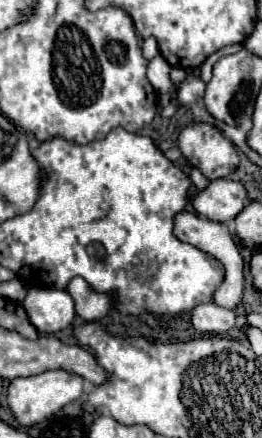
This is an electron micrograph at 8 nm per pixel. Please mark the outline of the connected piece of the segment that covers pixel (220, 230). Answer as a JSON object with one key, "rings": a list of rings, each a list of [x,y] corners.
{"rings":[[[181,212],[175,218],[175,236],[181,242],[187,242],[187,244],[191,244],[191,246],[195,246],[195,248],[215,256],[223,264],[225,280],[223,280],[223,284],[215,292],[215,304],[225,306],[225,308],[233,308],[235,304],[239,304],[241,302],[241,294],[243,294],[243,258],[241,258],[235,242],[233,242],[233,236],[229,234],[229,228],[225,224],[201,218],[197,214]]]}

